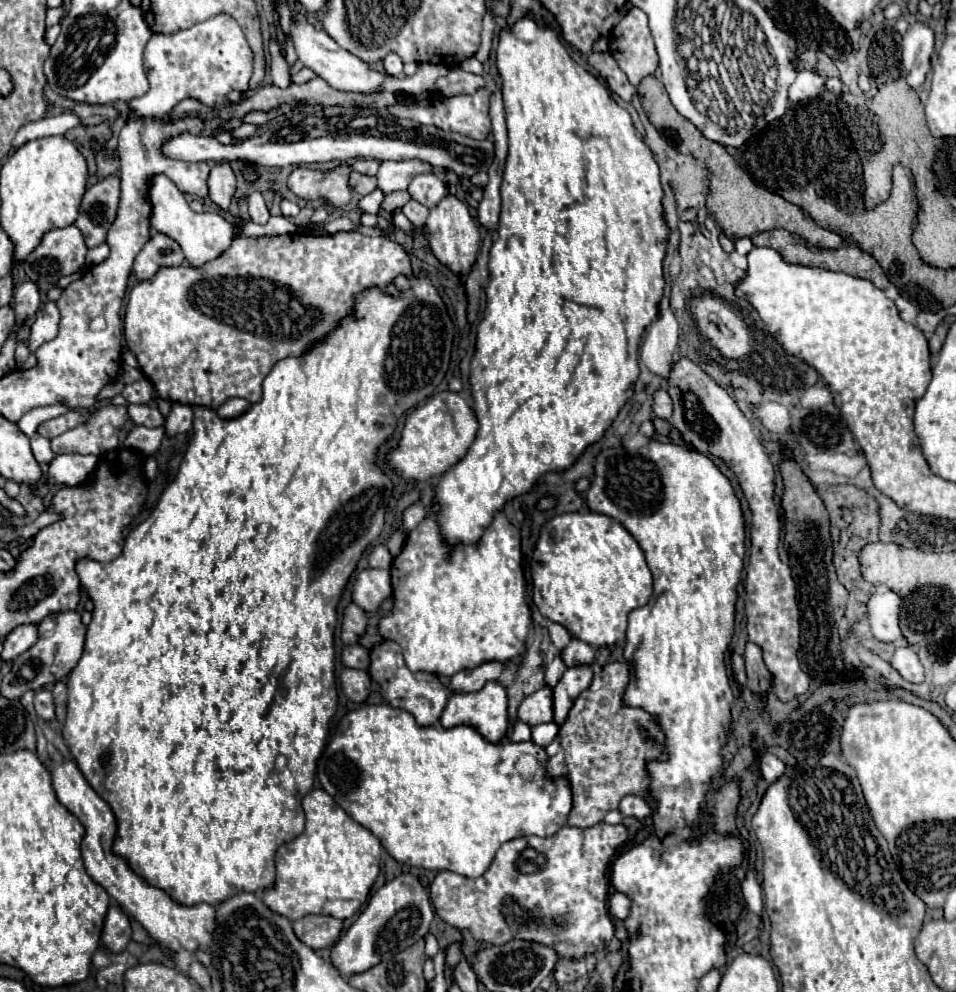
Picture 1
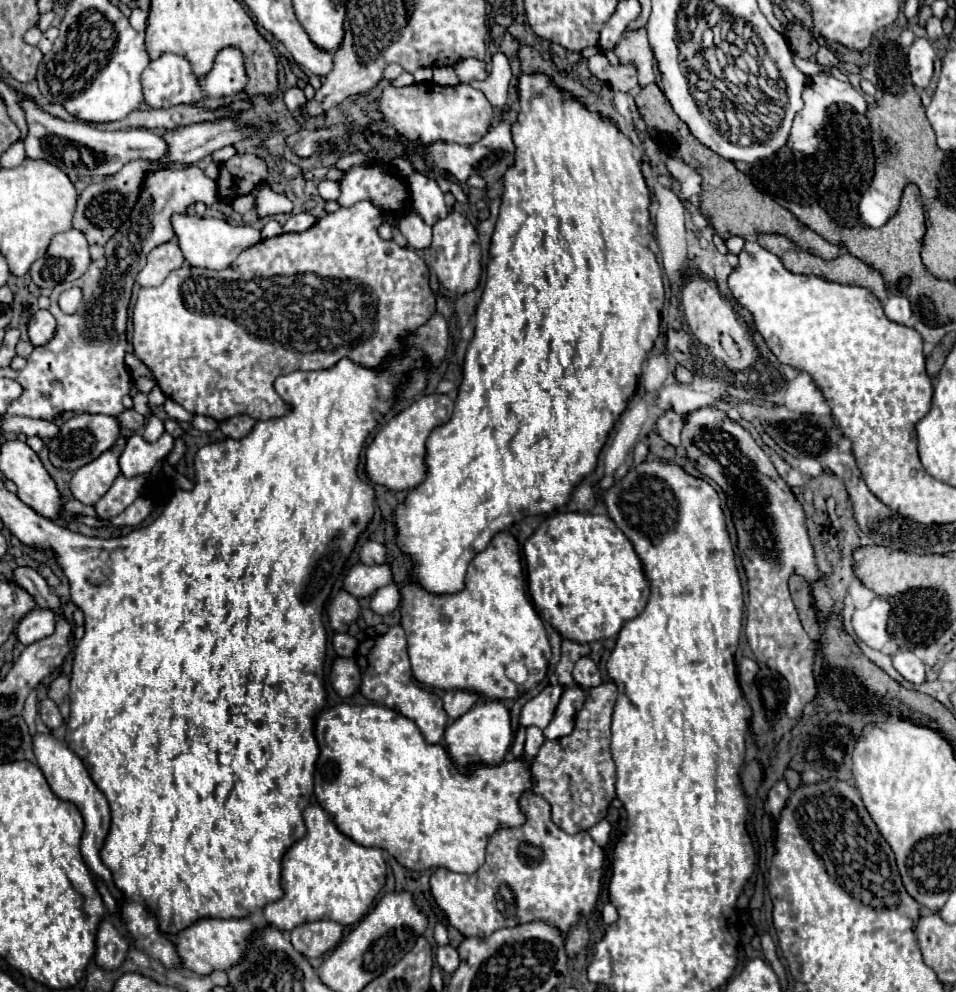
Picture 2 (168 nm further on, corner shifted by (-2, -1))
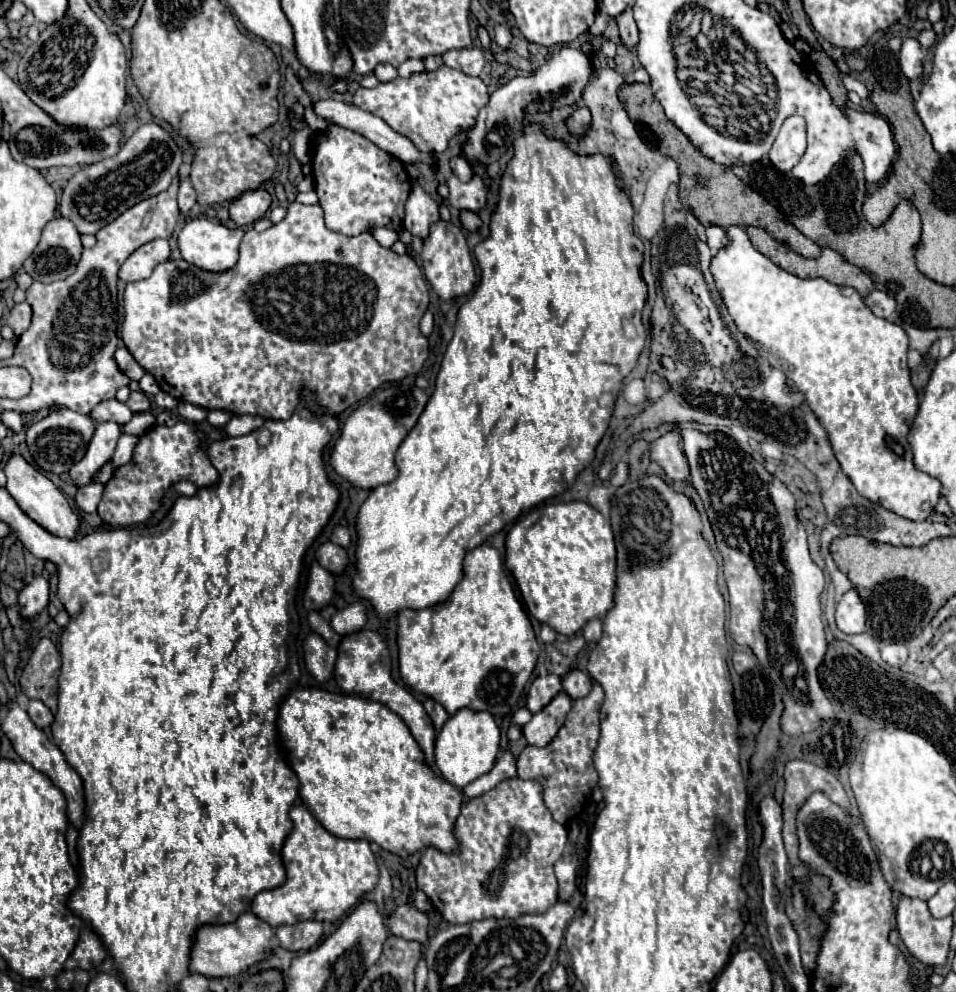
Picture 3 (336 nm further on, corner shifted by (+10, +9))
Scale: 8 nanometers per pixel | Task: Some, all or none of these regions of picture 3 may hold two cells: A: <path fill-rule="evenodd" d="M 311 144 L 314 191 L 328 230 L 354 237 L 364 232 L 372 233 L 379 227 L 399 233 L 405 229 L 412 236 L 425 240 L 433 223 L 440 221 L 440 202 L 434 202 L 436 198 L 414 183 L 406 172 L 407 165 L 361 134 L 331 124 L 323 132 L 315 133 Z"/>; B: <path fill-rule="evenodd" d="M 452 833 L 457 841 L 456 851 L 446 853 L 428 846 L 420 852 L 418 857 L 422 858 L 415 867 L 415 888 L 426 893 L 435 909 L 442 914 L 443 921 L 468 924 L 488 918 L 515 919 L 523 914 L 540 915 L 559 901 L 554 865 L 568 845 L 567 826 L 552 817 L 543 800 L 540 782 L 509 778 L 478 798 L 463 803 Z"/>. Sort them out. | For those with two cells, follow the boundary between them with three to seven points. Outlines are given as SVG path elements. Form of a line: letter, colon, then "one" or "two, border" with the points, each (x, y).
A: two, border (413, 182), (404, 204), (403, 228)
B: one

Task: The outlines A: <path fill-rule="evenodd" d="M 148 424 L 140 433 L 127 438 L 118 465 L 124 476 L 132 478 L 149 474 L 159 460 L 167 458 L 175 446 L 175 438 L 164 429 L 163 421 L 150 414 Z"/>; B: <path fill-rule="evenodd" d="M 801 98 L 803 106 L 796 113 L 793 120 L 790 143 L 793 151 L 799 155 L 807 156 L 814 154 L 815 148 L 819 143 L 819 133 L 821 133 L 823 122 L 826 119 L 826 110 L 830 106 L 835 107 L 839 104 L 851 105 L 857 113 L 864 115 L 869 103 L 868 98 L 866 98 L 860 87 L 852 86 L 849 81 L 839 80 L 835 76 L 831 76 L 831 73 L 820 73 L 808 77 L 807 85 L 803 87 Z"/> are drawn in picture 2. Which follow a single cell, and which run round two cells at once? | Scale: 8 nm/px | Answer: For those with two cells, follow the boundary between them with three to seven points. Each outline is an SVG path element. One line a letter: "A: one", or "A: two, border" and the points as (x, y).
A: two, border (164, 430), (159, 438), (152, 442), (147, 441), (139, 434)
B: one

